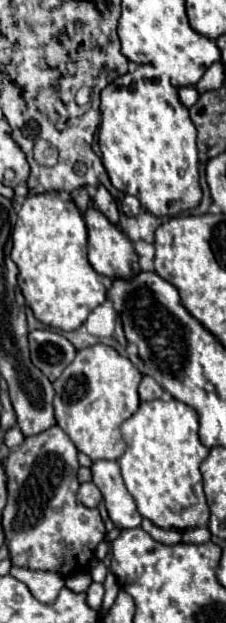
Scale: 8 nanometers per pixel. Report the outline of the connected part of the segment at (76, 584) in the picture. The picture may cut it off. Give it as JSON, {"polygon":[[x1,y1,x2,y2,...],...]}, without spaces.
{"polygon":[[81,572,81,574,69,576,69,578,65,580,65,586,67,586,69,590,73,590,75,594,81,594,81,592,87,592,87,588,89,588,91,582,93,582,91,576,89,576,87,572]]}

